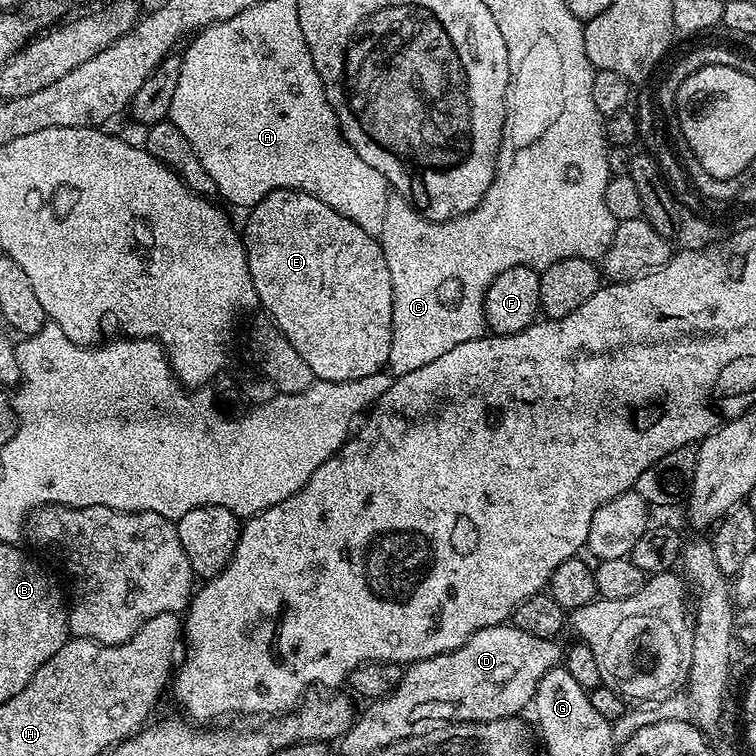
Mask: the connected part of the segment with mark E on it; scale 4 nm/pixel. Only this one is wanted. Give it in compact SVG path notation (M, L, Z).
M279 188L266 194L266 198L262 198L262 202L255 204L247 216L248 225L242 228L242 239L244 253L248 255L250 278L254 282L259 307L264 307L263 311L280 327L282 334L290 340L290 345L294 346L294 350L298 350L299 354L302 354L303 361L310 366L315 379L350 382L358 378L366 378L375 372L385 371L390 358L392 342L392 288L390 269L383 256L381 241L377 237L366 234L366 230L362 230L362 226L350 222L350 218L342 218L342 214L338 214L330 206L326 206L326 202L293 188Z

